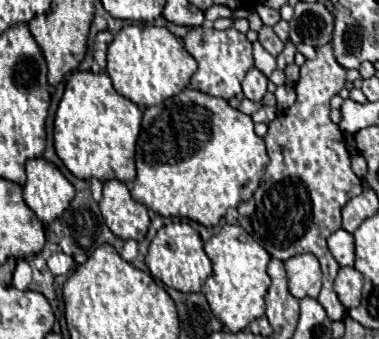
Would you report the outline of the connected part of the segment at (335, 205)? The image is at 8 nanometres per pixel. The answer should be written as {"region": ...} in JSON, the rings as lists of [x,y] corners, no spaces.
{"region":[[[328,44],[328,46],[316,48],[316,58],[304,62],[304,66],[300,68],[300,80],[294,86],[294,90],[298,94],[294,106],[290,106],[282,116],[278,116],[274,122],[268,124],[268,134],[264,136],[264,142],[266,142],[270,162],[268,162],[266,172],[262,176],[260,188],[254,192],[254,196],[248,202],[242,202],[238,206],[240,226],[248,234],[252,234],[254,240],[272,258],[278,258],[284,262],[300,252],[312,252],[318,258],[318,262],[322,266],[322,274],[324,274],[322,292],[318,296],[318,302],[322,304],[322,308],[326,310],[330,320],[340,320],[344,314],[344,306],[340,304],[340,300],[334,292],[334,278],[336,278],[340,266],[332,258],[332,254],[326,246],[326,240],[330,234],[334,234],[340,228],[342,206],[350,198],[354,198],[362,192],[362,180],[350,168],[350,154],[346,150],[344,136],[342,136],[340,128],[328,116],[330,114],[330,98],[344,88],[344,82],[346,82],[346,70],[336,62],[336,58],[332,54],[332,46]]]}

